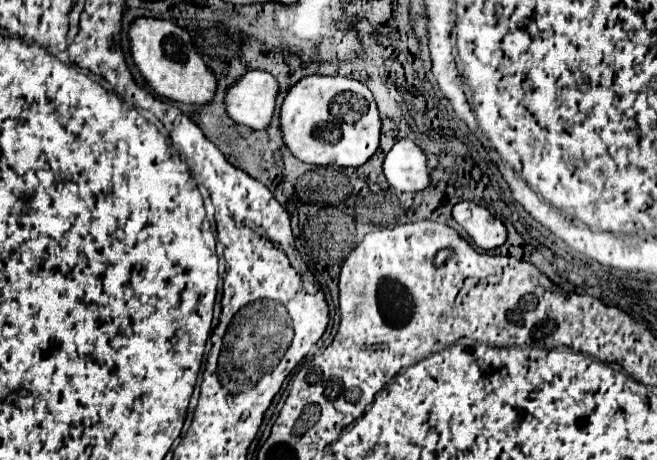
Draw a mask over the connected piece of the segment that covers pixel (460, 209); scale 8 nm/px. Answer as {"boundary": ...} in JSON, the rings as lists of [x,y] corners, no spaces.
{"boundary":[[[459,202],[453,208],[453,218],[469,232],[473,242],[483,250],[497,248],[507,240],[507,228],[503,226],[503,222],[495,218],[487,208],[475,202]]]}

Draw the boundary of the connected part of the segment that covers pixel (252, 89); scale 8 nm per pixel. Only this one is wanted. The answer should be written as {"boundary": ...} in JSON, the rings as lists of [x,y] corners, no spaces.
{"boundary":[[[263,70],[247,72],[233,88],[227,90],[227,114],[253,130],[267,130],[273,118],[279,82]]]}

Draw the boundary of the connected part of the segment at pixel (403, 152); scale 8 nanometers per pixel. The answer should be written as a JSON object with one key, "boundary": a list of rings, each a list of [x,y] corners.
{"boundary":[[[399,140],[383,162],[387,182],[399,192],[421,192],[431,182],[427,156],[413,140]]]}

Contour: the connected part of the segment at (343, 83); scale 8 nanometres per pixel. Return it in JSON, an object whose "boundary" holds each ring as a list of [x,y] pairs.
{"boundary":[[[307,76],[299,80],[287,94],[281,108],[281,132],[287,148],[307,164],[315,166],[363,166],[379,148],[381,118],[371,90],[353,78],[343,76]]]}

